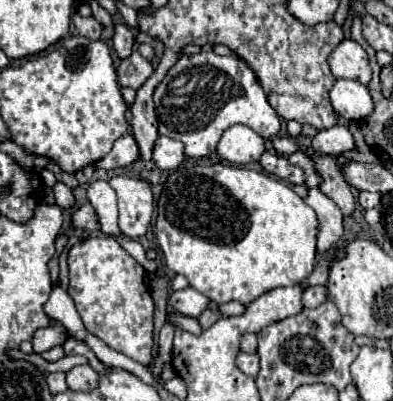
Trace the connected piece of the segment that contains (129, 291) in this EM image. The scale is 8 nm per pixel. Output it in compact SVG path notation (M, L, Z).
M87 235L83 243L69 249L67 267L69 295L75 301L85 329L97 335L111 349L139 361L141 365L149 365L153 347L153 299L147 289L143 265L139 265L115 237Z

